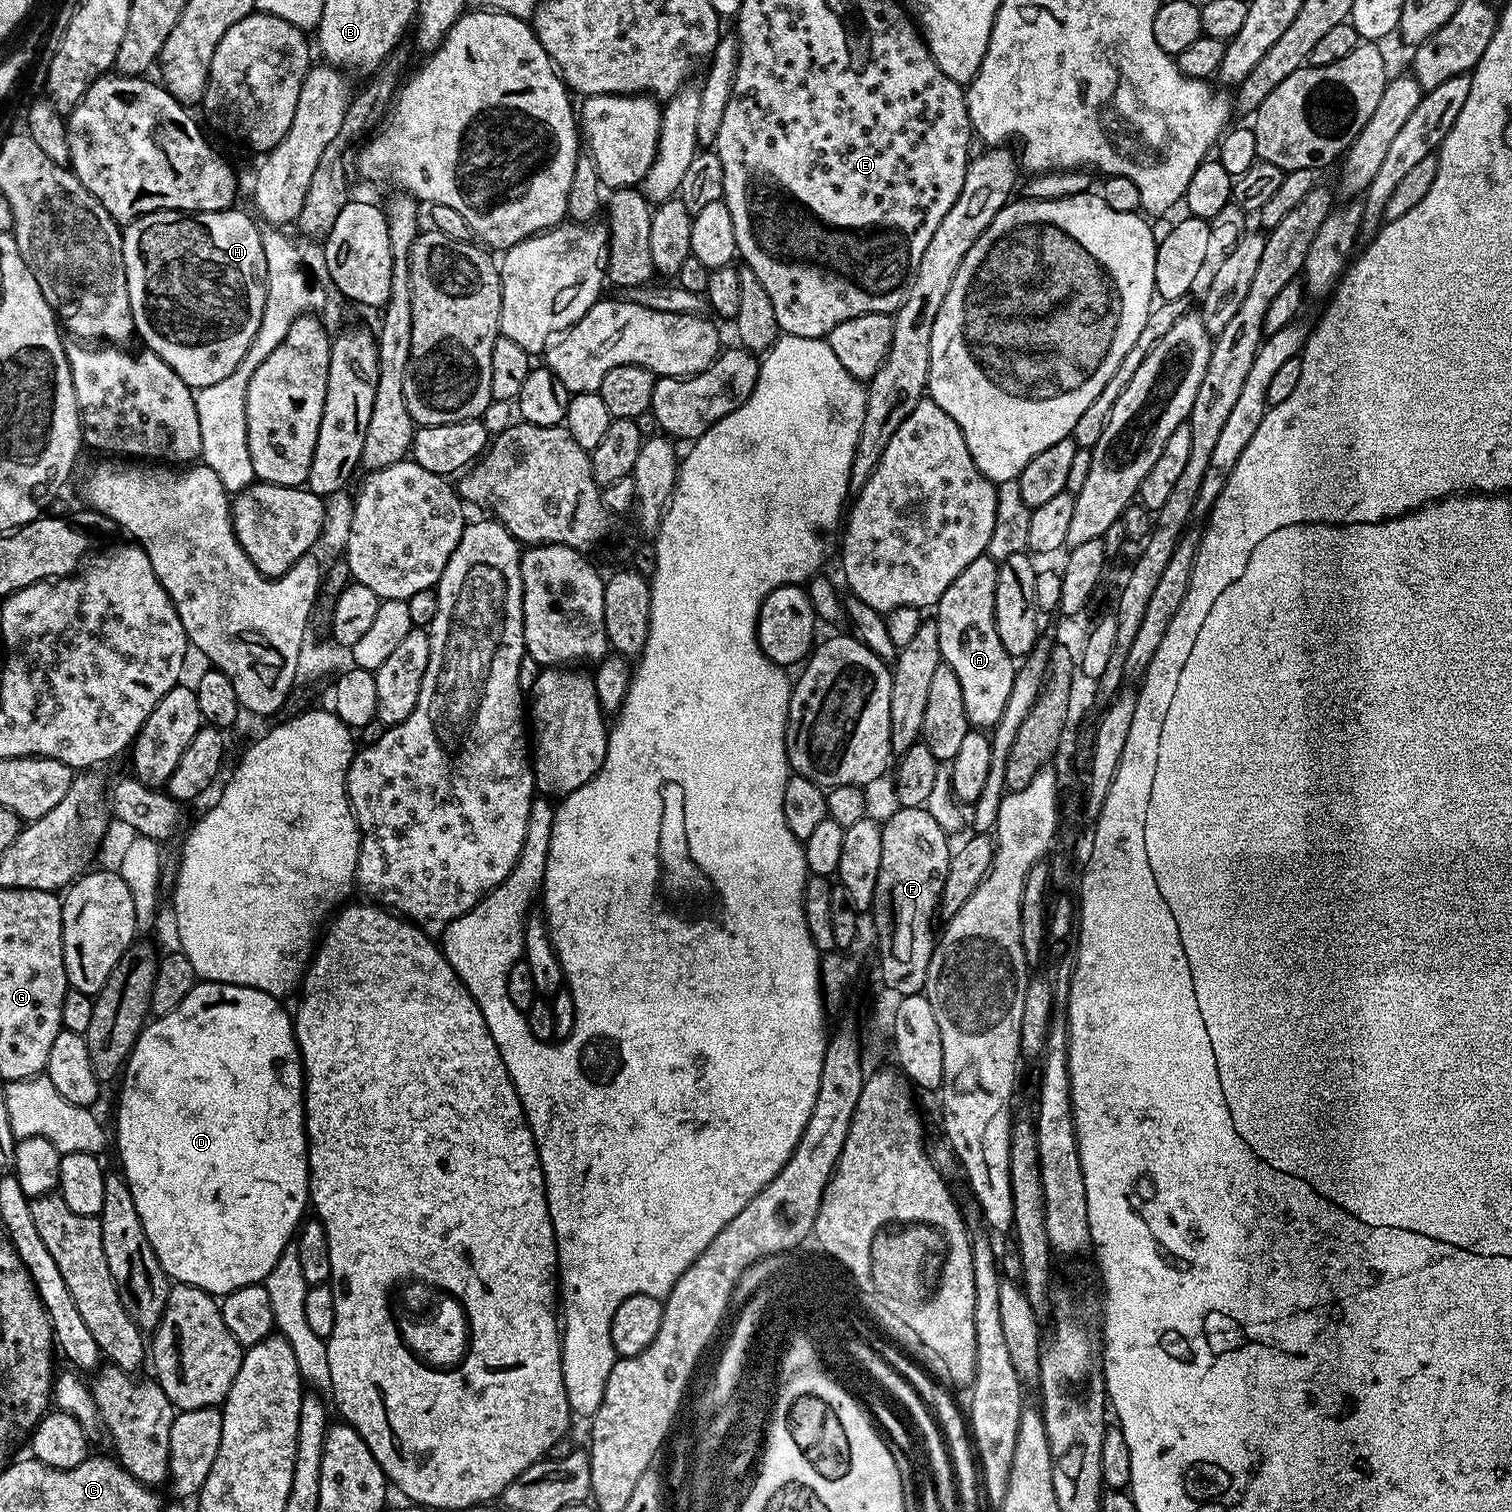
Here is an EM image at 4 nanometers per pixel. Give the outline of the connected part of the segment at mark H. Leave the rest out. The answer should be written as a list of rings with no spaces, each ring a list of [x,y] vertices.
[[[233,206],[225,208],[222,212],[151,212],[145,216],[131,221],[123,229],[122,232],[122,258],[126,266],[126,290],[130,290],[130,310],[132,311],[132,326],[137,337],[144,339],[143,347],[149,352],[153,352],[158,358],[162,358],[162,362],[166,362],[166,366],[170,366],[174,370],[174,374],[178,374],[178,378],[182,378],[182,382],[186,382],[188,387],[193,390],[199,390],[206,386],[214,386],[214,382],[222,382],[222,378],[226,378],[226,374],[234,374],[234,366],[238,366],[238,362],[242,362],[242,358],[246,354],[246,350],[250,350],[250,342],[254,342],[254,334],[258,334],[258,322],[262,322],[262,310],[266,306],[266,282],[268,281],[268,271],[266,270],[266,254],[262,254],[262,238],[260,237],[261,229],[256,228],[256,224],[244,212],[239,212],[239,207]]]

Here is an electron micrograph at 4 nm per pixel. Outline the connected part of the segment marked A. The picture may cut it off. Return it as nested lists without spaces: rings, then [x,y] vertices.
[[[987,554],[979,556],[954,578],[954,582],[950,582],[948,592],[942,594],[934,608],[940,659],[958,674],[966,702],[966,718],[976,730],[992,730],[1002,718],[1017,669],[1014,657],[1006,654],[1006,646],[1002,646],[1002,638],[998,638],[998,626],[994,622],[994,590],[997,586],[997,561]]]

